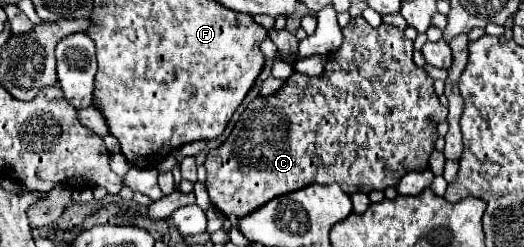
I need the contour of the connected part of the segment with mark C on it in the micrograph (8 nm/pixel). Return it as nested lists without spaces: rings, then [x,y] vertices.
[[[362,16],[352,18],[350,24],[342,28],[342,34],[344,42],[336,52],[328,54],[322,76],[292,74],[272,96],[252,100],[226,142],[206,154],[206,188],[212,204],[224,216],[246,216],[268,200],[314,182],[336,182],[346,194],[370,194],[372,190],[396,186],[408,172],[428,168],[428,158],[438,138],[436,126],[446,120],[448,108],[438,102],[432,86],[434,80],[424,68],[412,62],[412,40],[408,40],[402,30],[388,24],[372,28]]]

